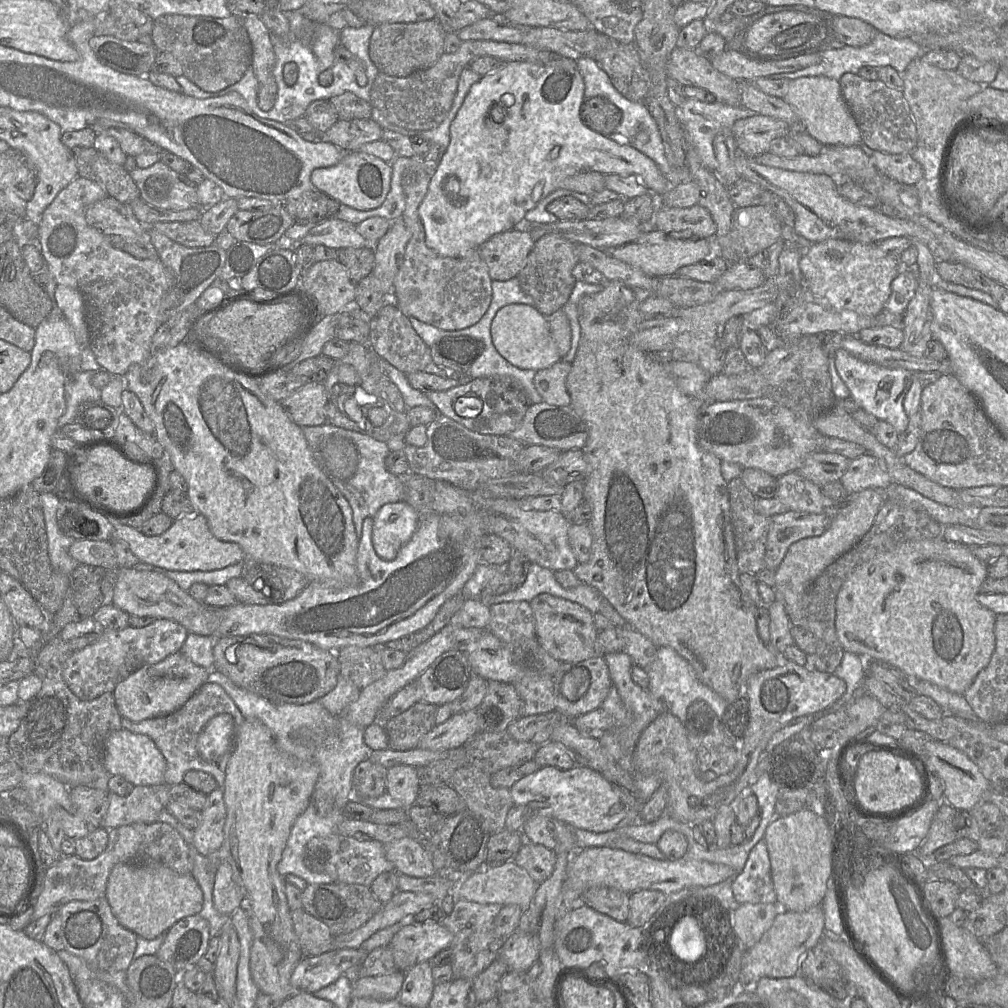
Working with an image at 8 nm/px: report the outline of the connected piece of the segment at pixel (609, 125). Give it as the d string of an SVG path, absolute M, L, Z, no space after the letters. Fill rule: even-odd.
M601 96L583 101L580 107L581 122L592 131L603 136L615 133L622 119L621 110Z

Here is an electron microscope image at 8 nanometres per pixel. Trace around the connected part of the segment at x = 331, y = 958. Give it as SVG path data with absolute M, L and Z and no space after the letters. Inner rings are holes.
M359 947L304 957L294 968L290 983L296 992L315 993L344 976L349 968L362 965L368 953Z

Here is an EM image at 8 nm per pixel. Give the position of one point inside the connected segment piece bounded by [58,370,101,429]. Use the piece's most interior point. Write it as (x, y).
(78, 389)

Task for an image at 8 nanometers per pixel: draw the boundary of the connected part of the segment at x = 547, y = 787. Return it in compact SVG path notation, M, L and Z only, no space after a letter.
M576 765L569 770L561 770L552 766L542 767L536 773L522 777L510 789L510 792L514 805L528 806L532 809L533 814L555 818L570 828L604 833L618 828L627 816L626 807L621 802L613 784L599 772L585 766Z

